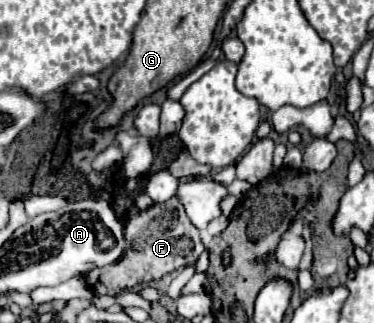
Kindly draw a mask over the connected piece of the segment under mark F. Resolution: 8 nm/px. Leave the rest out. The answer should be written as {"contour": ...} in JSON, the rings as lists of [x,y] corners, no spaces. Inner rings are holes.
{"contour":[[[176,198],[162,204],[154,204],[146,212],[132,214],[124,226],[124,236],[126,236],[128,248],[122,260],[104,268],[94,268],[90,270],[90,274],[86,274],[86,284],[96,296],[102,296],[102,294],[116,296],[126,288],[134,288],[142,282],[158,280],[168,272],[194,264],[200,252],[204,250],[198,228],[186,218],[182,202]]]}

